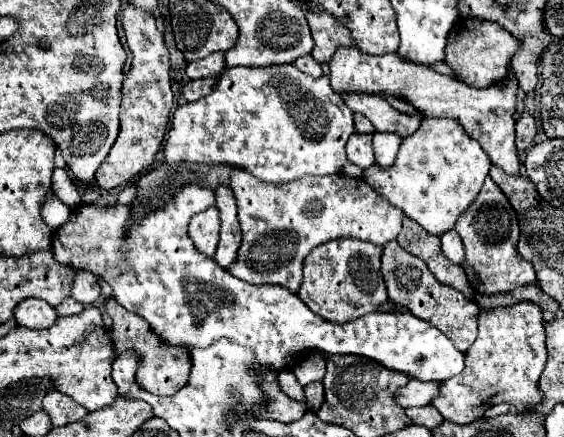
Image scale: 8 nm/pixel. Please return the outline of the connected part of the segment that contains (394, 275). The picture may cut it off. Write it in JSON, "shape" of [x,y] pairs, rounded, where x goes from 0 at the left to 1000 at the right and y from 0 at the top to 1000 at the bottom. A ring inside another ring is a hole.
{"shape":[[[704,549],[686,554],[679,563],[676,622],[683,636],[686,673],[697,691],[725,705],[729,719],[736,719],[739,728],[750,728],[754,737],[778,751],[793,773],[800,773],[800,783],[817,805],[824,805],[842,783],[849,700],[839,686],[828,686],[821,673],[814,673],[814,664],[807,664],[793,650],[778,650],[778,641],[771,641],[771,632],[764,632],[757,604],[750,604],[750,595],[743,595],[739,586],[718,577],[704,558]]]}

